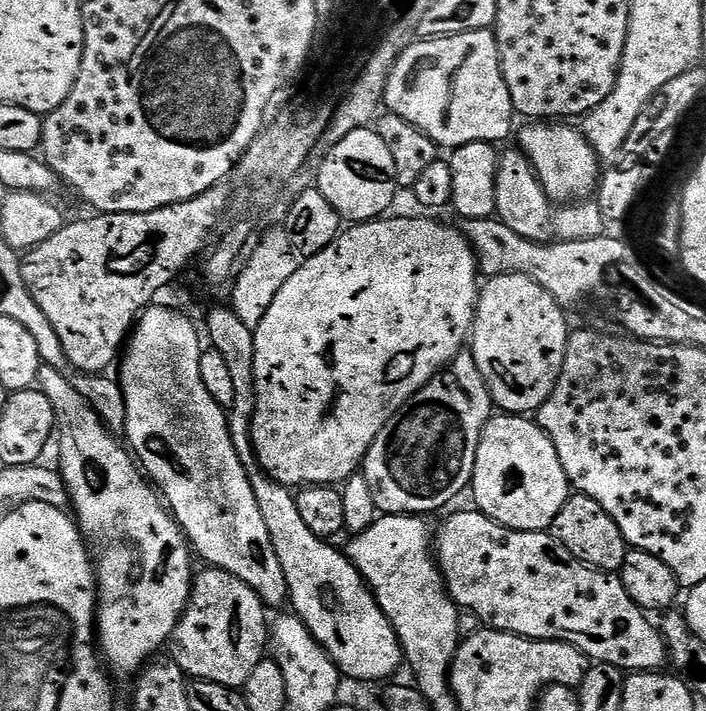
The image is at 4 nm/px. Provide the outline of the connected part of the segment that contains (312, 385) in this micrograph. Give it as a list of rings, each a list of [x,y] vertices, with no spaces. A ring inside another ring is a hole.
[[[396,216],[393,220],[388,219],[389,218],[369,220],[367,224],[352,224],[351,227],[349,227],[349,232],[348,229],[341,231],[340,235],[336,237],[336,241],[330,246],[326,246],[326,250],[322,250],[318,254],[307,257],[307,259],[297,267],[296,272],[290,274],[290,282],[286,282],[286,286],[282,286],[282,290],[278,290],[274,302],[270,302],[270,310],[266,310],[266,318],[262,318],[262,322],[258,322],[258,326],[254,330],[256,334],[254,338],[256,409],[254,410],[254,418],[252,419],[252,442],[254,444],[254,450],[256,451],[256,458],[259,460],[260,465],[262,465],[280,484],[287,486],[307,486],[310,484],[331,484],[333,486],[340,486],[343,485],[344,481],[350,479],[351,476],[357,475],[358,469],[363,465],[365,454],[370,450],[374,438],[378,438],[382,426],[386,426],[386,422],[390,422],[390,418],[393,414],[395,414],[408,399],[418,390],[422,390],[422,386],[426,386],[426,382],[430,382],[440,369],[445,368],[448,363],[462,351],[466,341],[469,339],[472,331],[472,319],[476,316],[476,299],[480,296],[480,289],[482,287],[482,280],[478,275],[476,251],[472,249],[471,242],[464,237],[464,233],[459,227],[451,228],[450,225],[443,224],[440,220],[427,220],[424,216]]]

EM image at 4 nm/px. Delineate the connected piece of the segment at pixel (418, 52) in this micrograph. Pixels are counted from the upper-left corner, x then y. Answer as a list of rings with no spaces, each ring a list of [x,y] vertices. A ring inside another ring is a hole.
[[[483,28],[437,40],[417,39],[396,60],[385,84],[383,107],[418,126],[441,149],[470,142],[495,145],[512,132],[512,103],[498,54],[495,31]]]

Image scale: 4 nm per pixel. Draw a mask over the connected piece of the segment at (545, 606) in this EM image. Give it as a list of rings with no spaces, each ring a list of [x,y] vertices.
[[[471,510],[472,512],[456,512],[448,521],[445,522],[434,536],[434,555],[439,563],[440,572],[444,576],[444,584],[448,587],[448,592],[452,595],[452,600],[456,603],[457,608],[478,614],[481,625],[489,628],[496,628],[499,632],[509,632],[515,636],[525,636],[531,640],[557,640],[558,642],[566,642],[570,646],[574,646],[588,657],[589,661],[597,664],[609,664],[610,666],[618,666],[625,674],[635,674],[637,672],[659,672],[665,665],[669,663],[668,646],[664,642],[664,635],[660,633],[659,627],[655,623],[651,624],[649,613],[643,608],[638,607],[630,598],[630,594],[626,594],[626,586],[622,586],[619,575],[602,572],[599,568],[591,568],[589,564],[583,564],[578,558],[574,558],[574,554],[570,554],[570,550],[566,550],[566,546],[562,546],[555,535],[543,532],[519,532],[513,528],[508,528],[498,521],[490,519],[479,510]]]

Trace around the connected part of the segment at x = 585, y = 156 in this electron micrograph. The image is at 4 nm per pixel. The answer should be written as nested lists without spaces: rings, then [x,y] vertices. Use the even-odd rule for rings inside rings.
[[[528,122],[525,128],[520,132],[520,141],[518,147],[524,153],[524,157],[530,161],[532,168],[536,171],[536,177],[539,178],[544,193],[548,199],[553,202],[580,202],[585,198],[591,197],[595,193],[602,175],[601,157],[596,155],[592,148],[592,143],[584,137],[583,131],[571,128],[568,122]]]

